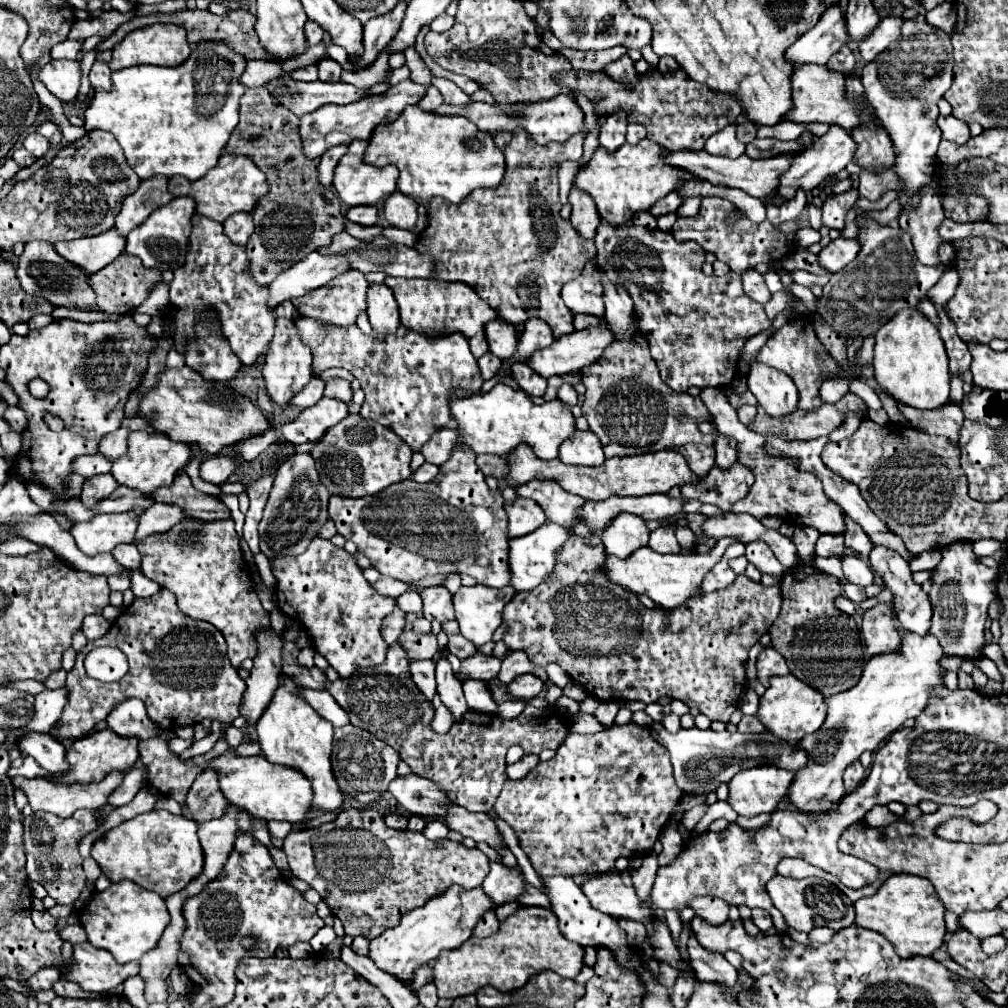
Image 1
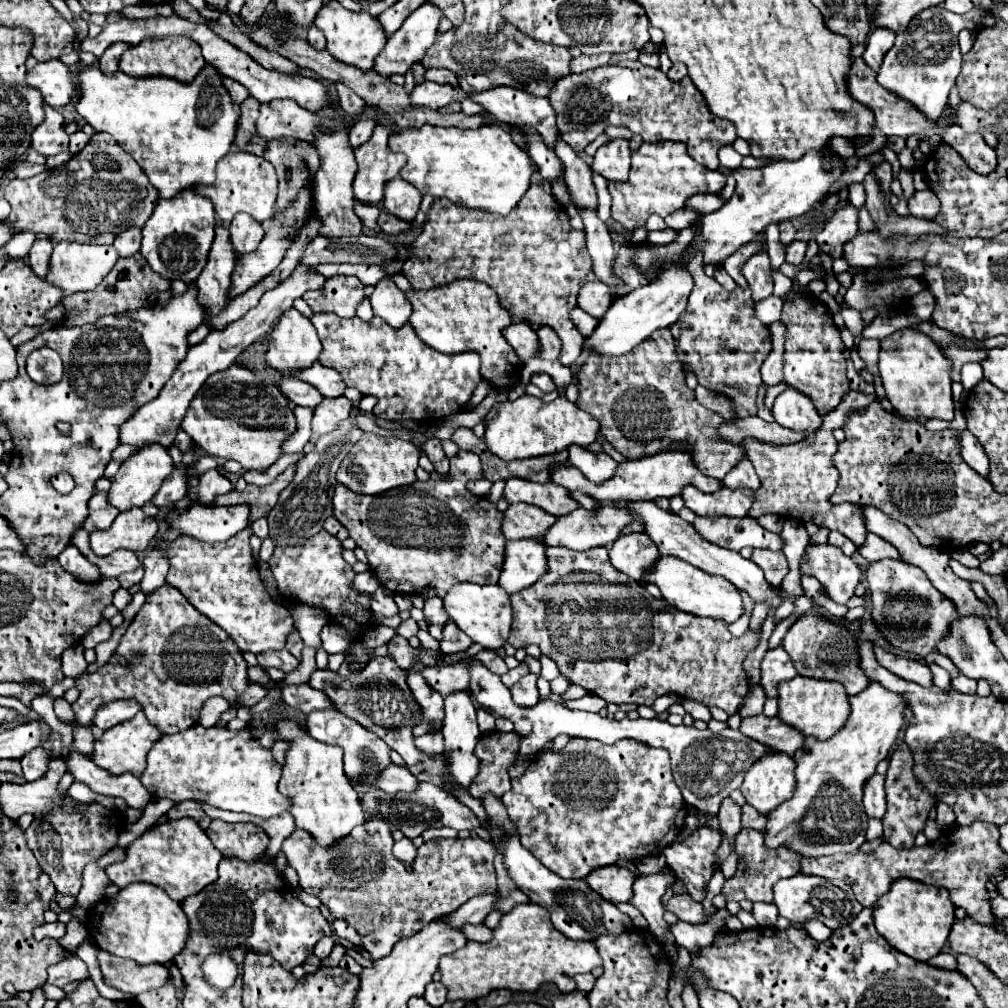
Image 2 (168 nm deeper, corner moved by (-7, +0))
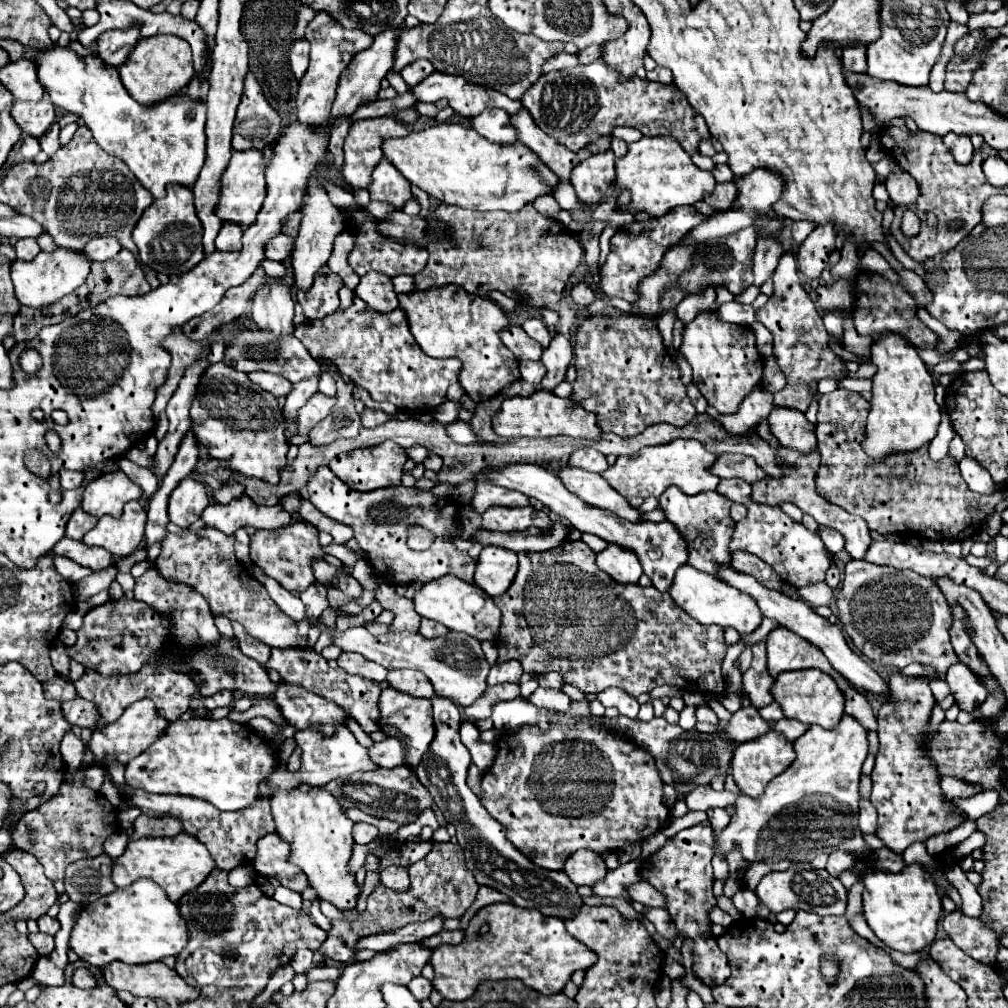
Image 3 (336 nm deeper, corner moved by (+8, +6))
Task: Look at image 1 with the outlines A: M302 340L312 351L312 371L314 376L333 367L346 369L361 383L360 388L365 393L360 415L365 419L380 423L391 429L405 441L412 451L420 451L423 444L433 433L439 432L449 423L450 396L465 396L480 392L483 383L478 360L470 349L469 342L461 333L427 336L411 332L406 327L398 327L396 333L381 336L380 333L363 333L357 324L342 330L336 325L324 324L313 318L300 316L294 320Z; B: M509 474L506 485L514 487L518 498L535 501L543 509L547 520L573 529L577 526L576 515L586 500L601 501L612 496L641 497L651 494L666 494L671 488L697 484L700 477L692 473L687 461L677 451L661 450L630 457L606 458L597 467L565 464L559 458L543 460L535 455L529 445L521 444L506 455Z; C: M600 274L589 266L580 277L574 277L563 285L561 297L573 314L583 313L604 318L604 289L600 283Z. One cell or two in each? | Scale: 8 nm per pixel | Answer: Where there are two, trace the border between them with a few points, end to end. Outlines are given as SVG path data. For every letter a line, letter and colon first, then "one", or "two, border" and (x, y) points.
A: one
B: two, border (514, 487), (532, 479), (552, 479), (565, 490), (581, 496), (585, 500)
C: one

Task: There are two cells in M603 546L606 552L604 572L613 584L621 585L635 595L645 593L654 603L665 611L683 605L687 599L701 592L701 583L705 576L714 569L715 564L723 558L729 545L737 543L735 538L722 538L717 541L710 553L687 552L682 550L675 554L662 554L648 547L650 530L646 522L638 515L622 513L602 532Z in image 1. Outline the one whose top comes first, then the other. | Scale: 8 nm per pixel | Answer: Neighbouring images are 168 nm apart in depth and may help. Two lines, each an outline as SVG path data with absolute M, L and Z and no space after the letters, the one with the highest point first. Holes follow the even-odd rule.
M622 513L602 532L606 554L625 559L637 549L646 547L650 540L650 530L638 515Z
M722 538L717 541L710 553L687 552L682 550L675 554L662 554L654 551L651 547L641 547L625 559L606 554L604 572L613 584L621 585L635 595L645 593L654 603L665 611L673 610L683 605L687 599L701 592L701 583L705 576L714 569L715 564L723 558L729 545L737 543L735 538Z

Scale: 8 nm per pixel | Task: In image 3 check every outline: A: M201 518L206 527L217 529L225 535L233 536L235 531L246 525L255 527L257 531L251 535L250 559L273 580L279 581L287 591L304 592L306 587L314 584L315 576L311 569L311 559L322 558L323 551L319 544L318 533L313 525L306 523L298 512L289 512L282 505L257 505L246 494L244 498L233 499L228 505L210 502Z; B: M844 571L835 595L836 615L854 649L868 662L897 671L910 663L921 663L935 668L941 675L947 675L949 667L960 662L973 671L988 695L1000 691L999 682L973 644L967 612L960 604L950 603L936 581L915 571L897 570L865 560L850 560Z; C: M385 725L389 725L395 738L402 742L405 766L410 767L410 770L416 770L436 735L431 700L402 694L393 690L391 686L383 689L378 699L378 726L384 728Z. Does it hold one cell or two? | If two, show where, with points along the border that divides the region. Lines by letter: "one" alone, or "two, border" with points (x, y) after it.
A: two, border (304, 522), (292, 522), (280, 529), (257, 530)
B: two, border (949, 602), (949, 615), (952, 619), (948, 628), (949, 642), (958, 661)
C: one

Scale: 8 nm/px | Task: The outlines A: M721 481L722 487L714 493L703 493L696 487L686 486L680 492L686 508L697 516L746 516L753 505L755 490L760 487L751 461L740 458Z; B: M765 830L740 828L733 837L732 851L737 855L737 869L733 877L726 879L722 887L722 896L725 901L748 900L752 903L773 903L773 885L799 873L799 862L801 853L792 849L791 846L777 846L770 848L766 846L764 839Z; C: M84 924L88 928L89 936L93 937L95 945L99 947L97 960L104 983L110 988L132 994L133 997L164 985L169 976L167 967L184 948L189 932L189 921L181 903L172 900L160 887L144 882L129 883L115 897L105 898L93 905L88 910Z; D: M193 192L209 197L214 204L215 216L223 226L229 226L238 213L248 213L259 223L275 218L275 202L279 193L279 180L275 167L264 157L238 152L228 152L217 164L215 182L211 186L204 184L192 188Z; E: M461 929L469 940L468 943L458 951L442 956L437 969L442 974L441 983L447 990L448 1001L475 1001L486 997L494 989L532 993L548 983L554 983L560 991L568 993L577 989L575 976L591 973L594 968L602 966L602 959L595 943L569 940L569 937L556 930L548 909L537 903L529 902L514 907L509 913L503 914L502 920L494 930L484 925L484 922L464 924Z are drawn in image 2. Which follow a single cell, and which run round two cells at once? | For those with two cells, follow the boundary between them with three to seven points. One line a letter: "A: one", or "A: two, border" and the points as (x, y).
A: two, border (723, 484), (729, 488), (746, 487), (754, 490)
B: one
C: two, border (99, 949), (101, 948), (118, 956), (133, 959), (139, 964), (159, 962), (167, 966)
D: one
E: two, border (494, 930), (492, 938), (487, 942), (469, 940)

